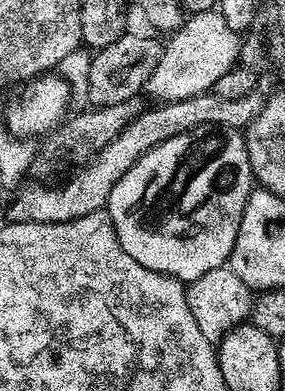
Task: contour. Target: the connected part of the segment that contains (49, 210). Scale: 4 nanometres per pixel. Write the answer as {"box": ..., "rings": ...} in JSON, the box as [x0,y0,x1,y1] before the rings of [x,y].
{"box":[17,92,249,223],"rings":[[[215,92],[201,93],[155,107],[159,108],[150,107],[131,121],[116,139],[107,143],[86,164],[80,165],[74,171],[74,176],[63,184],[57,187],[37,182],[24,185],[17,196],[20,206],[29,214],[28,219],[34,223],[57,223],[102,211],[108,205],[110,192],[116,182],[147,149],[197,125],[224,124],[226,127],[238,127],[246,125],[249,120],[248,115],[231,113],[232,108],[235,108],[234,101],[218,96]]]}

